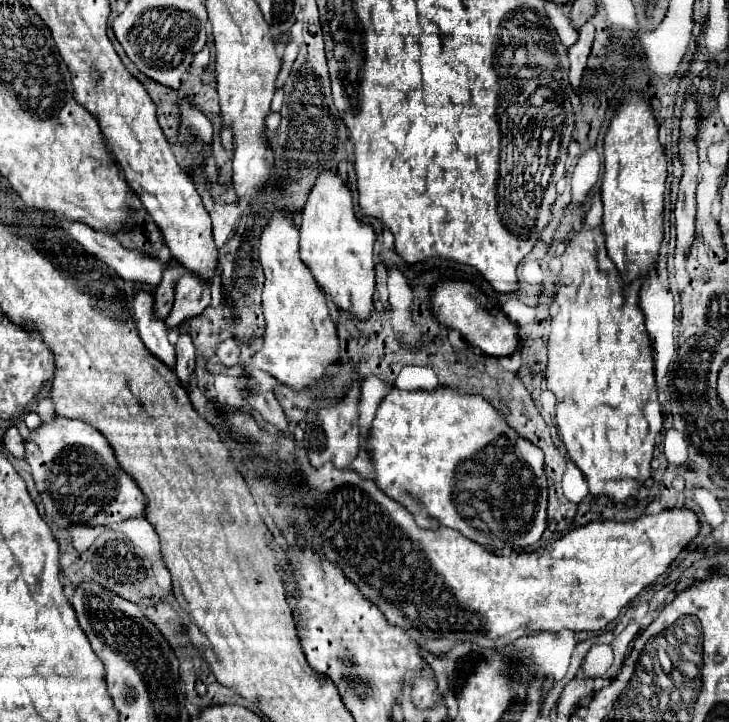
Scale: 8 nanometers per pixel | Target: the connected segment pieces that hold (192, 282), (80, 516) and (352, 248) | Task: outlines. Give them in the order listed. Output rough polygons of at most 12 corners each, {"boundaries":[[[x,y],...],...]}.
{"boundaries":[[[183,269],[165,319],[177,327],[211,303],[211,283]],[[63,417],[25,443],[57,529],[143,515],[145,495],[97,429]],[[337,171],[303,207],[301,259],[339,309],[373,309],[375,231]]]}

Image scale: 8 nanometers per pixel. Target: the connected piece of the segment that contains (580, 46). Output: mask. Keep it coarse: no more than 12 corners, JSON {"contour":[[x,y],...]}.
{"contour":[[595,27],[579,29],[577,43],[567,49],[573,89],[581,83]]}

